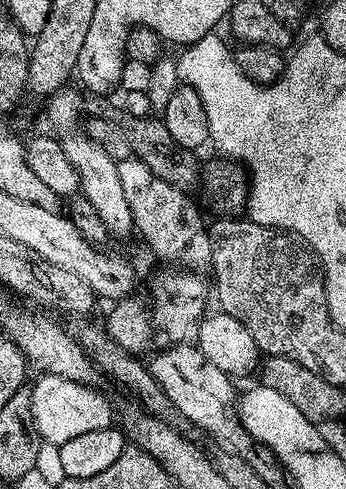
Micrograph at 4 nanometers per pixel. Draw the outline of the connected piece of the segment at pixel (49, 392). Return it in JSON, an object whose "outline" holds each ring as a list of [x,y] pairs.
{"outline":[[[49,372],[37,377],[36,384],[31,385],[32,417],[36,433],[45,445],[59,446],[70,442],[70,438],[90,434],[90,430],[113,427],[112,404],[99,392],[99,387],[79,384],[70,378],[58,378]]]}

